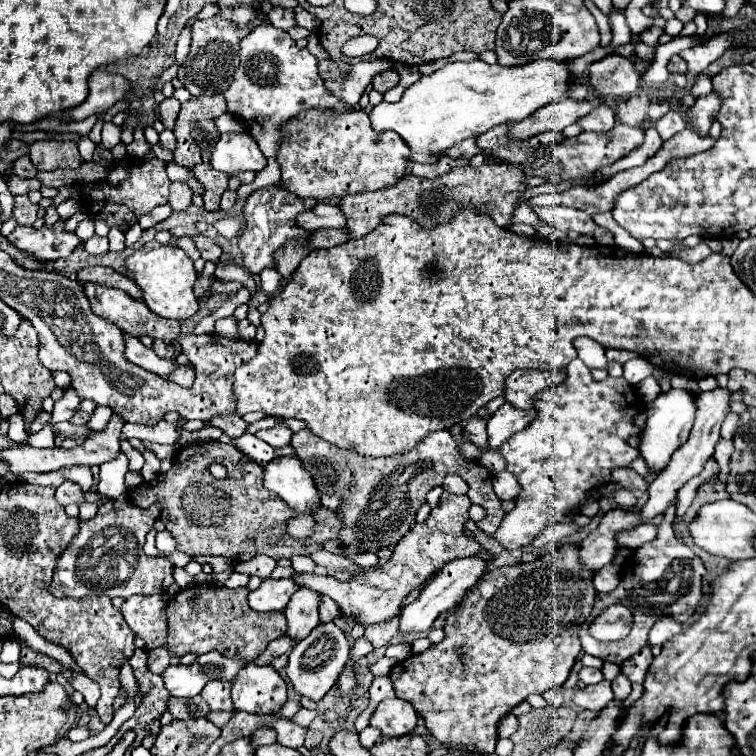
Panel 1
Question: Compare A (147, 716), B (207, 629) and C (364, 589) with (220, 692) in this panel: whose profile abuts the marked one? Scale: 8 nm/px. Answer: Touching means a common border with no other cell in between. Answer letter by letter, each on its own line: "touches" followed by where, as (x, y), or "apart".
A: apart
B: apart
C: apart

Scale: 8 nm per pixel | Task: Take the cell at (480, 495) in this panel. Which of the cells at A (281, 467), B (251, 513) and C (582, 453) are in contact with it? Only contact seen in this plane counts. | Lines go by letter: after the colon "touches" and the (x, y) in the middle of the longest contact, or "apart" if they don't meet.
A: touches (309, 475)
B: touches (339, 525)
C: touches (499, 524)

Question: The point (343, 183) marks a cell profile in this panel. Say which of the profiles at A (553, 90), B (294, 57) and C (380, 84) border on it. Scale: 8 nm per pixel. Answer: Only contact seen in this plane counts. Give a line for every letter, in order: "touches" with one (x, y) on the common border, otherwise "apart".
A: touches (394, 132)
B: touches (286, 132)
C: apart

